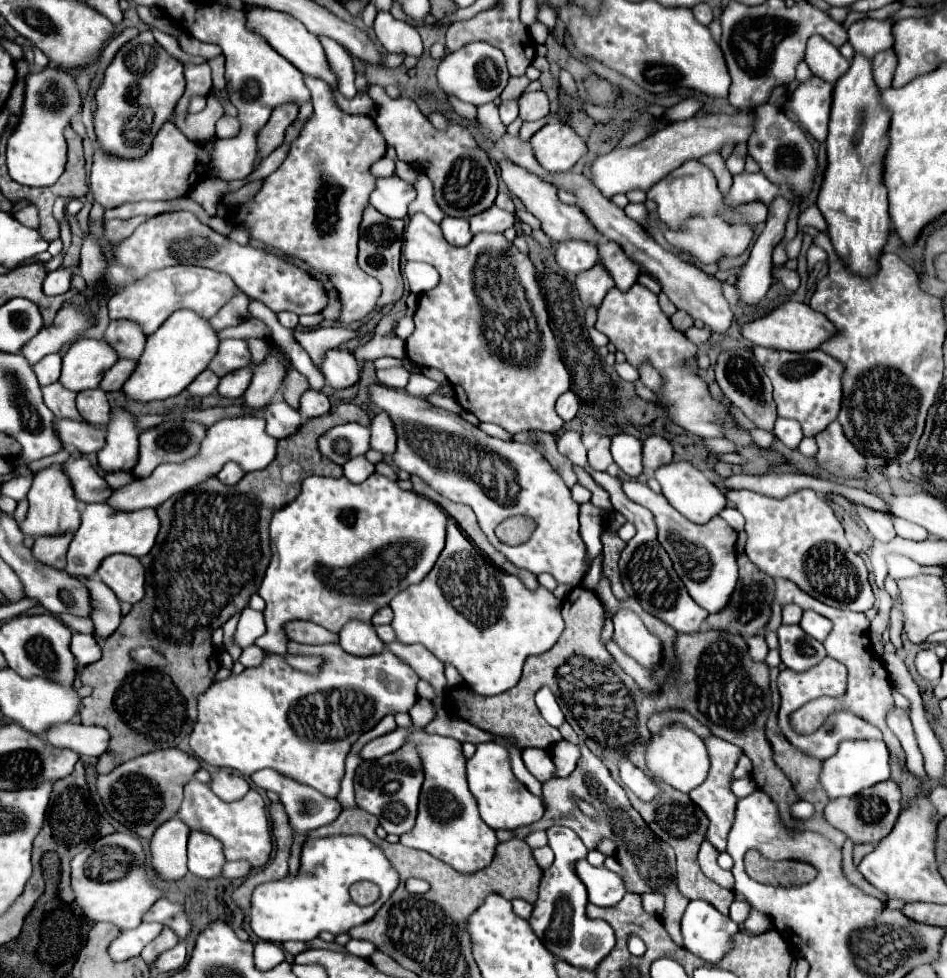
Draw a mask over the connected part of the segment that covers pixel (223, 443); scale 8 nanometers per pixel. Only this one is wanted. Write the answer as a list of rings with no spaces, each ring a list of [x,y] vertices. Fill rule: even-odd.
[[[244,415],[244,417],[236,417],[236,419],[222,419],[208,429],[206,439],[202,441],[200,453],[194,459],[188,459],[180,465],[162,465],[150,477],[134,479],[132,483],[114,491],[114,495],[108,499],[108,503],[120,511],[158,507],[172,495],[188,491],[188,489],[196,487],[198,483],[202,483],[204,479],[208,479],[210,475],[216,475],[222,469],[222,465],[228,461],[238,463],[246,473],[268,467],[276,457],[276,445],[278,445],[278,439],[272,439],[272,435],[266,433],[266,421],[262,417]]]

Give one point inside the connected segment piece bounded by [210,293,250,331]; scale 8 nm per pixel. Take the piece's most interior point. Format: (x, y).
(236, 311)

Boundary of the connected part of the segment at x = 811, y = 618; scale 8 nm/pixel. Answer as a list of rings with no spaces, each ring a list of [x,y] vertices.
[[[804,611],[802,621],[800,621],[800,627],[802,627],[810,637],[814,637],[814,639],[818,639],[818,641],[824,641],[824,639],[828,637],[828,633],[832,631],[832,623],[830,623],[826,617],[818,615],[816,611]]]

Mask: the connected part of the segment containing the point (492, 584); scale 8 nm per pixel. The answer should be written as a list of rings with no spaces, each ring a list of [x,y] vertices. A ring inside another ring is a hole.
[[[452,519],[448,521],[446,547],[440,553],[434,569],[424,581],[400,591],[390,601],[390,607],[394,611],[392,627],[396,631],[396,639],[402,643],[422,643],[434,655],[438,655],[438,659],[452,663],[464,677],[466,685],[478,695],[496,695],[514,687],[520,681],[526,657],[540,655],[554,647],[564,631],[564,621],[560,615],[562,601],[544,587],[530,591],[518,577],[498,569],[488,557],[482,555],[478,547],[466,539]]]

